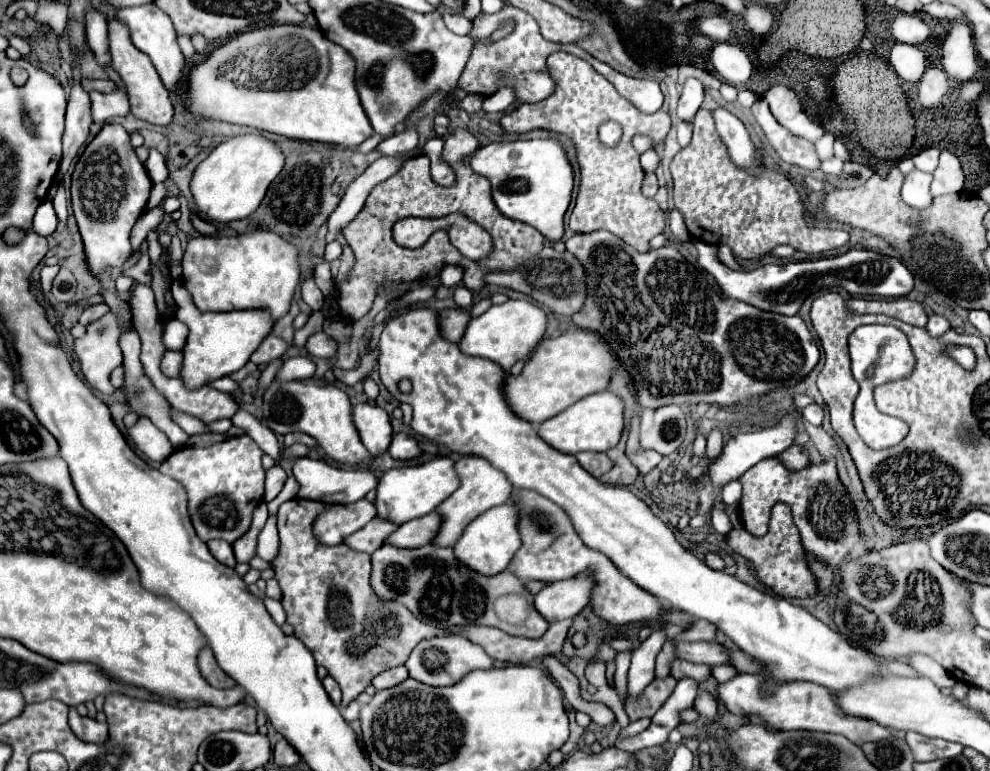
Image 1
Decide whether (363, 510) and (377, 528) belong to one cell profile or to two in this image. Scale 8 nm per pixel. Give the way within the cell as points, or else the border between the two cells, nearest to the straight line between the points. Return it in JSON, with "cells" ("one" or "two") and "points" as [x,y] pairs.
{"cells":"two","points":[[343,544],[343,540],[346,537],[353,535],[362,527],[365,527],[374,517],[377,517]]}

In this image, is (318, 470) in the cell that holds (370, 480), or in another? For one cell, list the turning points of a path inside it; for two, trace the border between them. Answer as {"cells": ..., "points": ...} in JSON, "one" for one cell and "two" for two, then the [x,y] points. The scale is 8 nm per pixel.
{"cells":"one","points":[[342,483]]}

